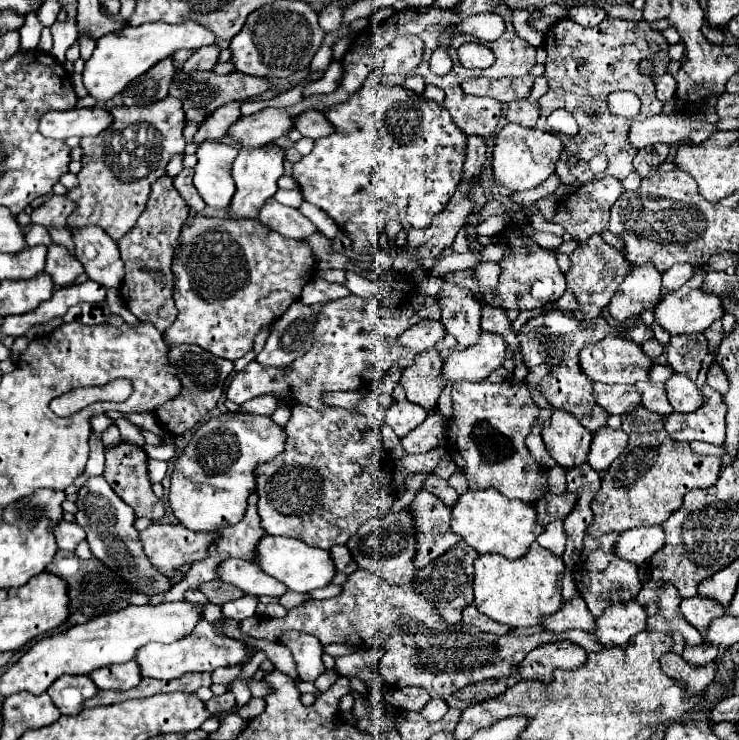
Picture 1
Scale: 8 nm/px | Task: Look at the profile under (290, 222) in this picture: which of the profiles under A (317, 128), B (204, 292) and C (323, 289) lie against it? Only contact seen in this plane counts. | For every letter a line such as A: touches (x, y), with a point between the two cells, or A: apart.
A: apart
B: touches (278, 232)
C: apart

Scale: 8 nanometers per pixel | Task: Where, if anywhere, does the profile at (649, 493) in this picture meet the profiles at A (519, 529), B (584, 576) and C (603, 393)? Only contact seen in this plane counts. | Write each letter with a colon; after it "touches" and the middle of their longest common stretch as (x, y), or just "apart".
A: apart
B: touches (602, 534)
C: touches (631, 410)

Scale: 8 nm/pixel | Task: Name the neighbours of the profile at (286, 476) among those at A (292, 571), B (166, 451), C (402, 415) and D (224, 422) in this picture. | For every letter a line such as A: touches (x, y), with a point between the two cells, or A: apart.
A: touches (300, 539)
B: apart
C: touches (385, 412)
D: touches (271, 459)

